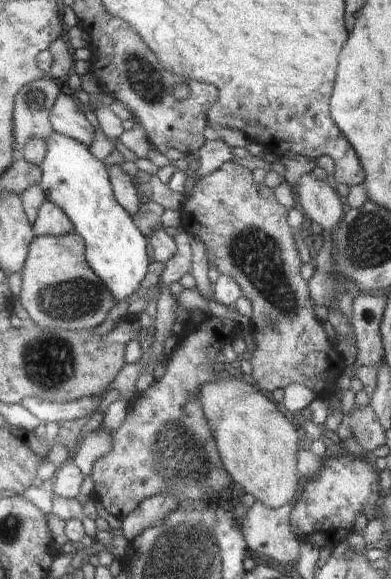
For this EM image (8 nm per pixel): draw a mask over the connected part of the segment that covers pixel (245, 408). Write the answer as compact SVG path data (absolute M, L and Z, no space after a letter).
M225 375L207 383L197 392L197 398L206 413L218 451L223 456L223 468L241 486L243 492L251 494L268 507L287 506L293 502L297 490L297 430L295 426L277 410L277 404L269 400L255 386L239 380L233 375Z

